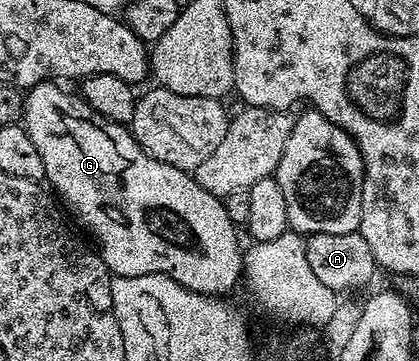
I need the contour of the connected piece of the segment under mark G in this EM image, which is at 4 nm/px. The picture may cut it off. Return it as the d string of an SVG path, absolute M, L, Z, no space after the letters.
M46 82L36 84L28 89L23 100L23 126L27 134L31 134L31 142L35 142L35 150L39 150L39 158L43 158L43 170L45 180L51 185L52 191L63 201L64 207L77 215L77 220L83 227L89 228L91 235L97 239L95 243L96 251L100 252L101 260L109 268L113 276L142 276L143 274L155 274L164 272L175 282L179 282L192 292L199 292L204 296L224 297L225 292L232 290L236 284L240 285L243 280L243 244L237 241L238 225L227 218L227 210L222 197L211 194L199 186L196 175L190 174L183 169L176 169L175 166L168 165L165 161L156 160L141 148L139 142L133 137L133 133L124 124L117 124L113 120L108 120L103 114L99 114L90 104L81 99L80 95L64 92L60 88L60 83Z

